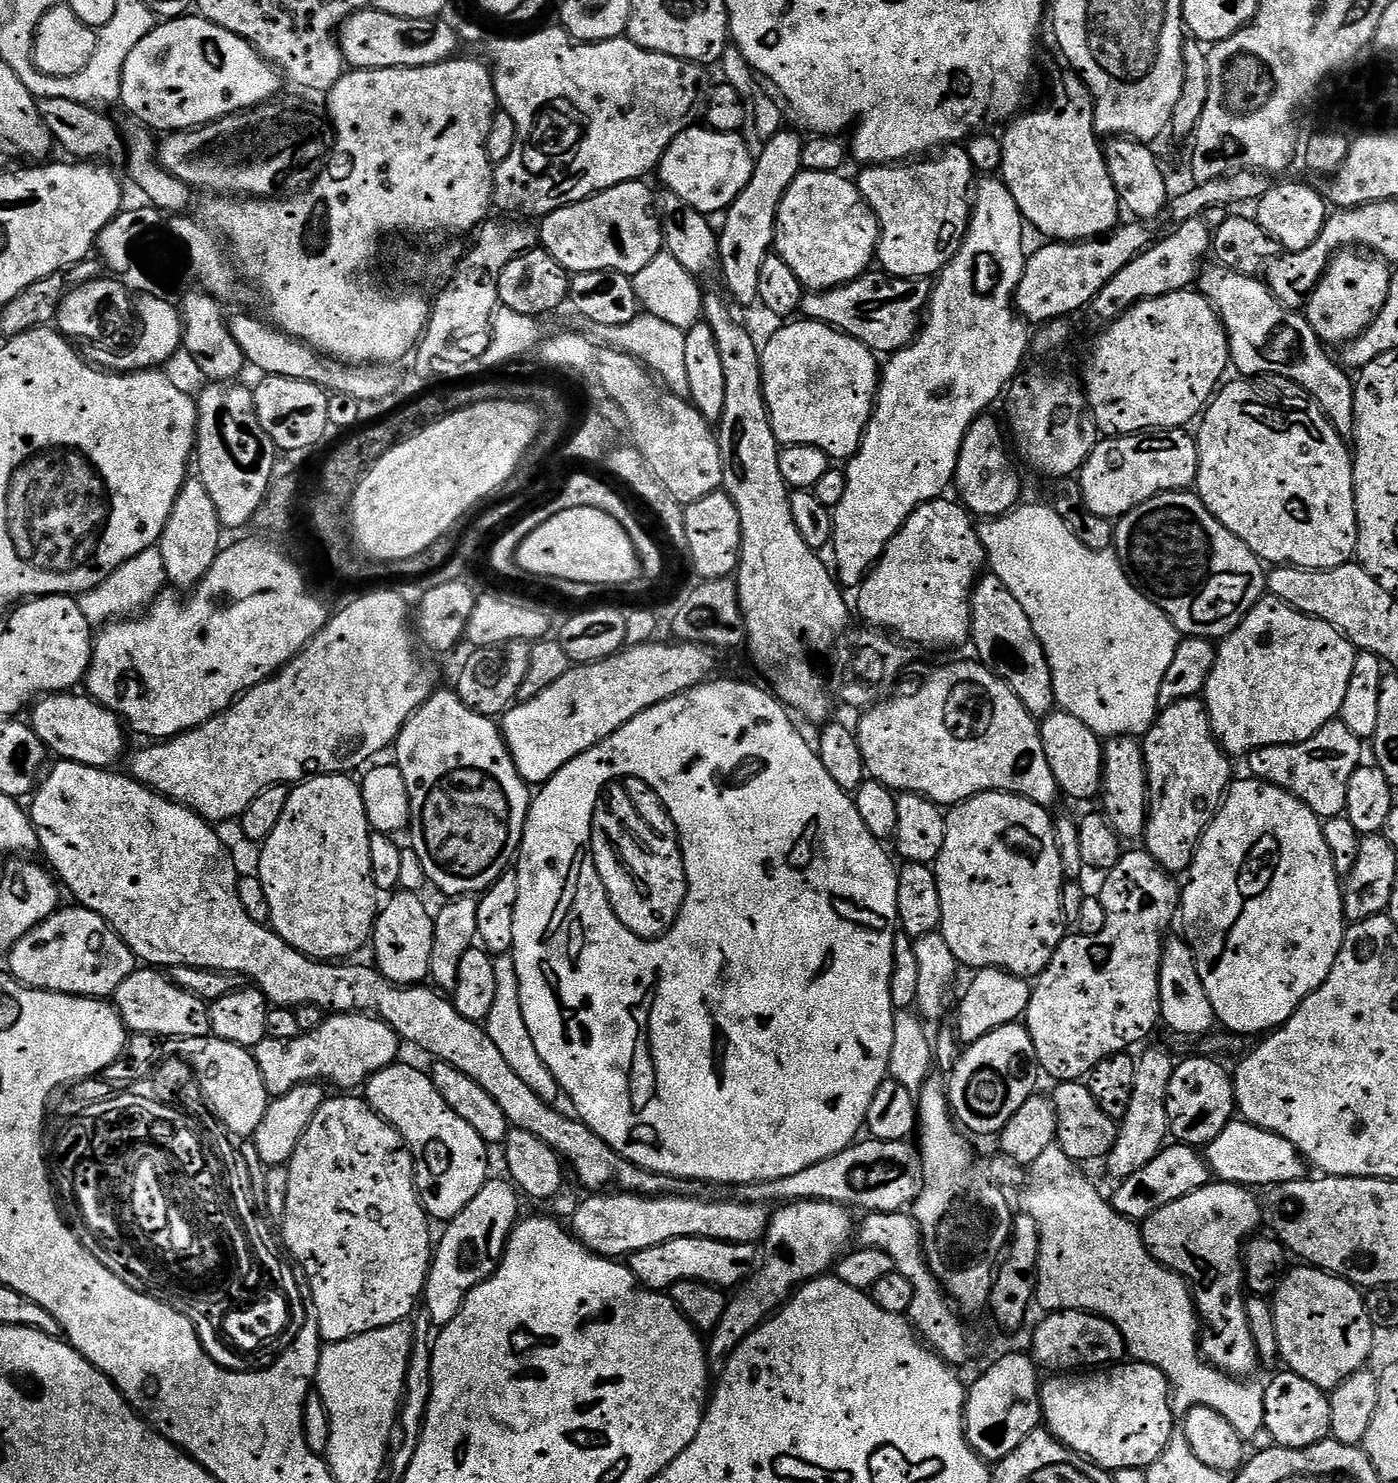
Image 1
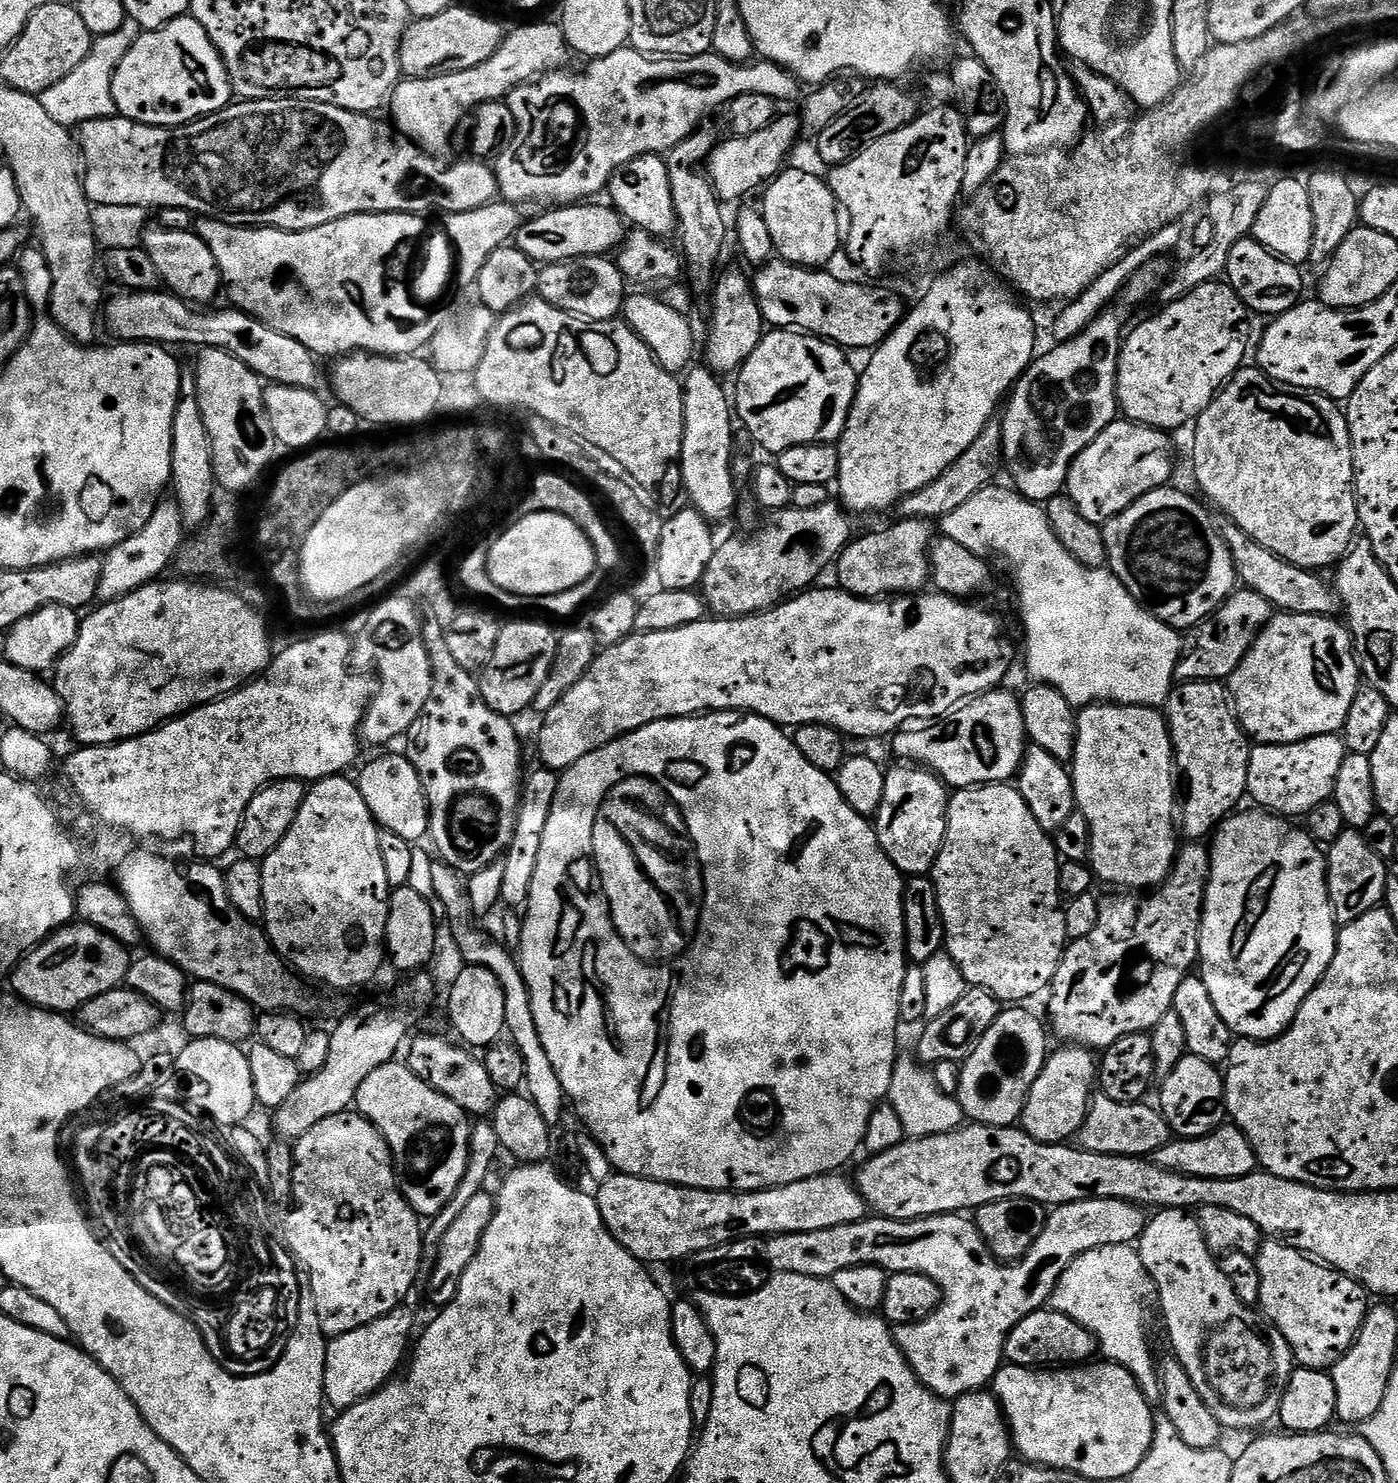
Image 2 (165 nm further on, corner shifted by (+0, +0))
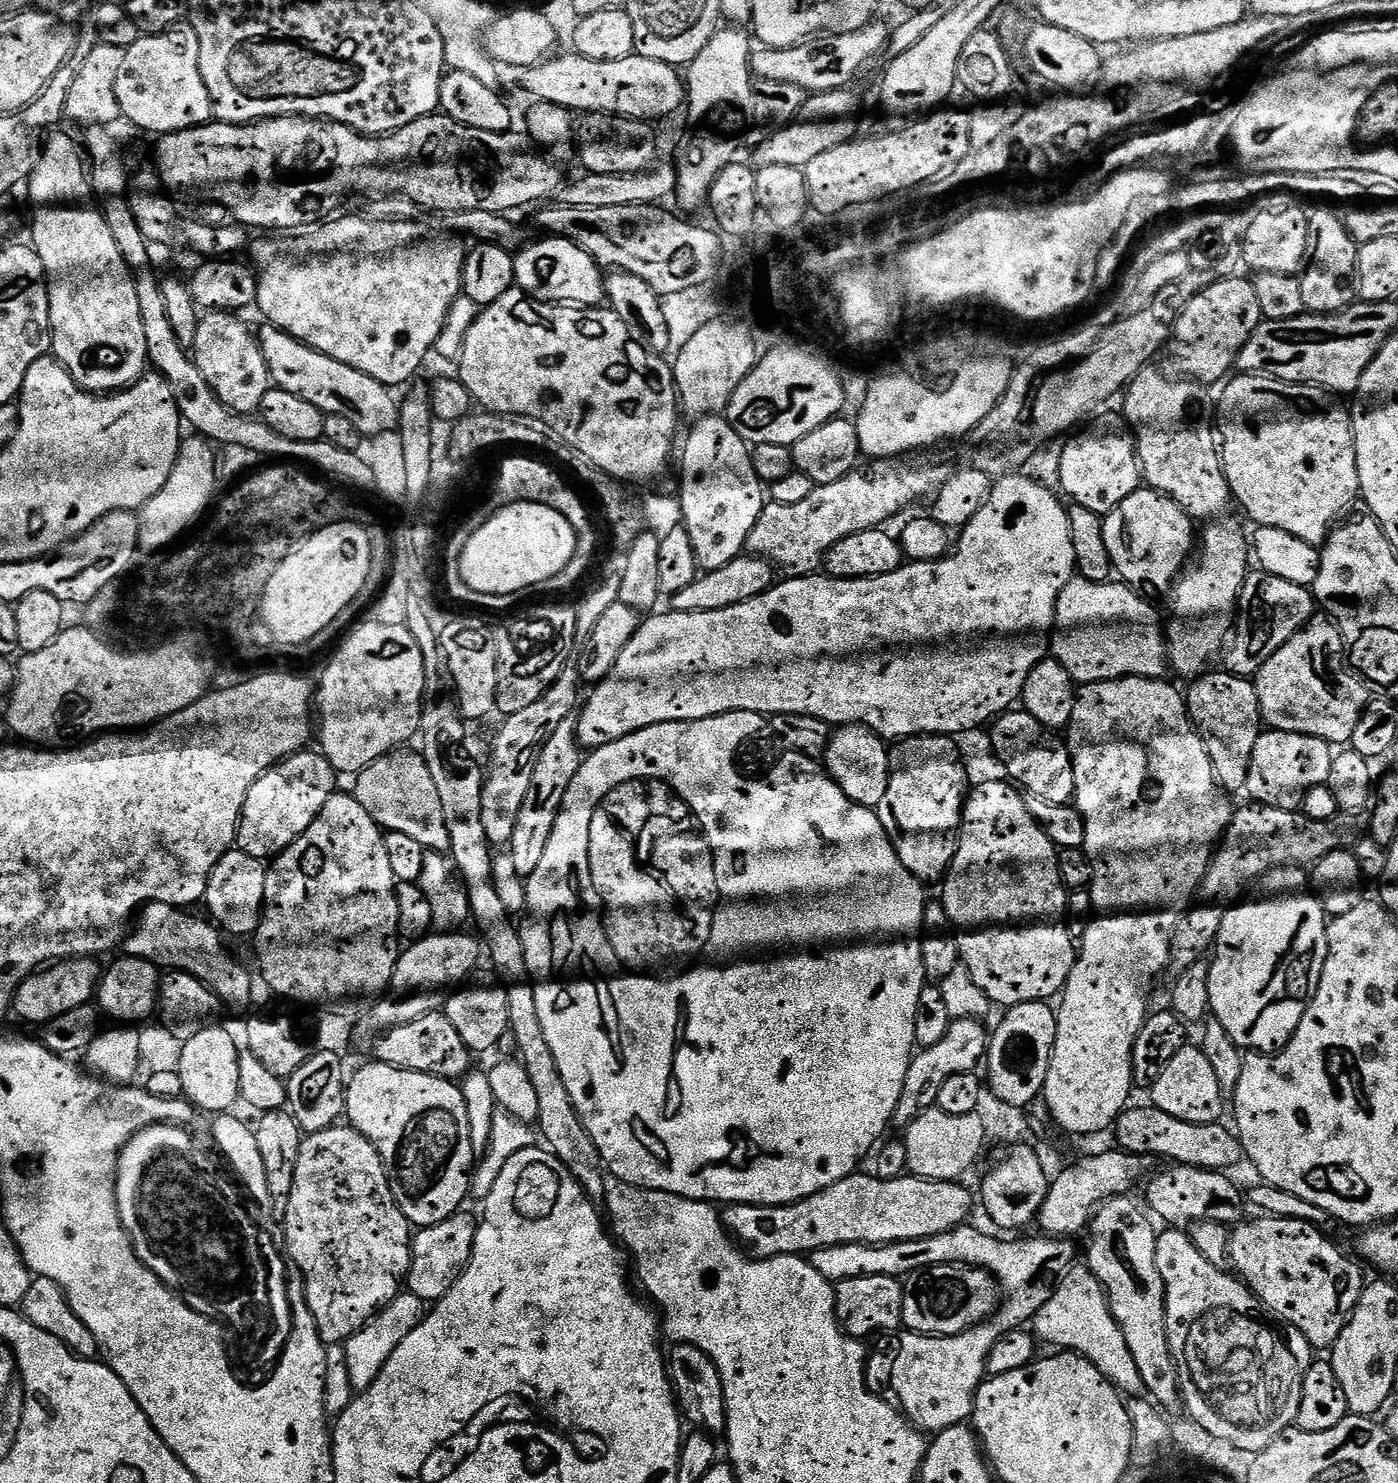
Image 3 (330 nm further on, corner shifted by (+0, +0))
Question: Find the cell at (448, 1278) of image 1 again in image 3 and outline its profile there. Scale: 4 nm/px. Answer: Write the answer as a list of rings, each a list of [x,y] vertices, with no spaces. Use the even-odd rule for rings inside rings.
[[[461,1210],[442,1222],[419,1229],[412,1237],[412,1261],[406,1281],[407,1291],[413,1292],[419,1300],[425,1302],[442,1299],[468,1267],[477,1227],[477,1217],[472,1217],[468,1210]]]

